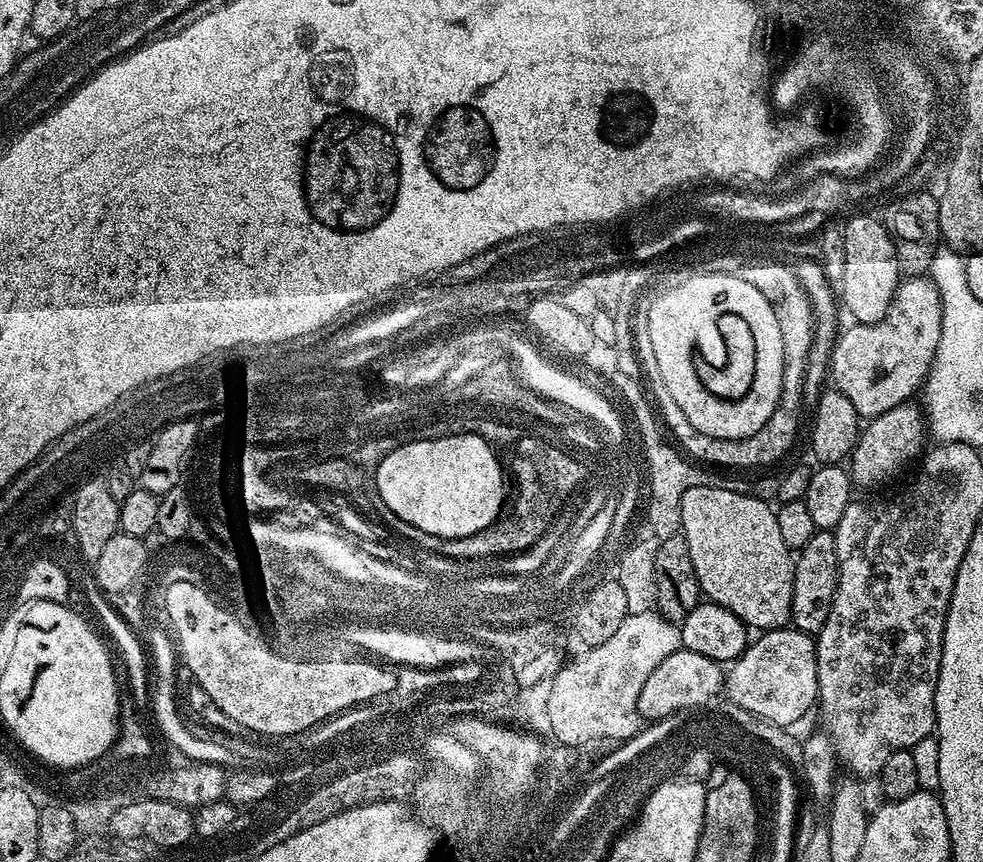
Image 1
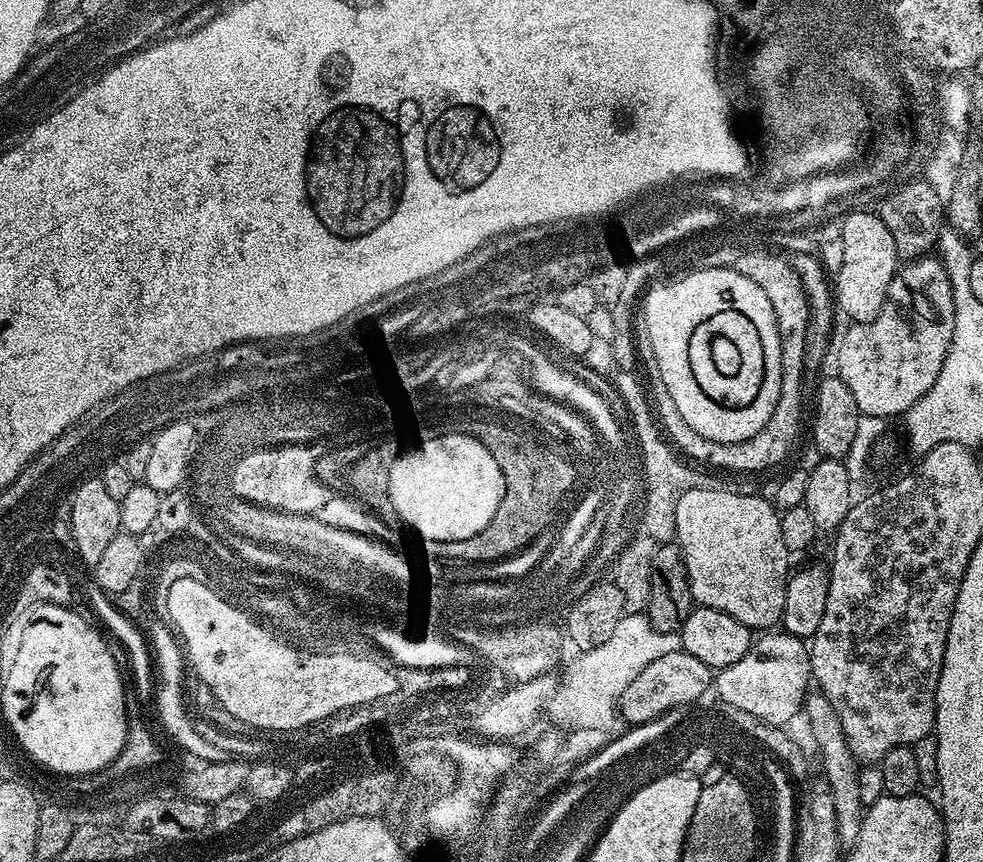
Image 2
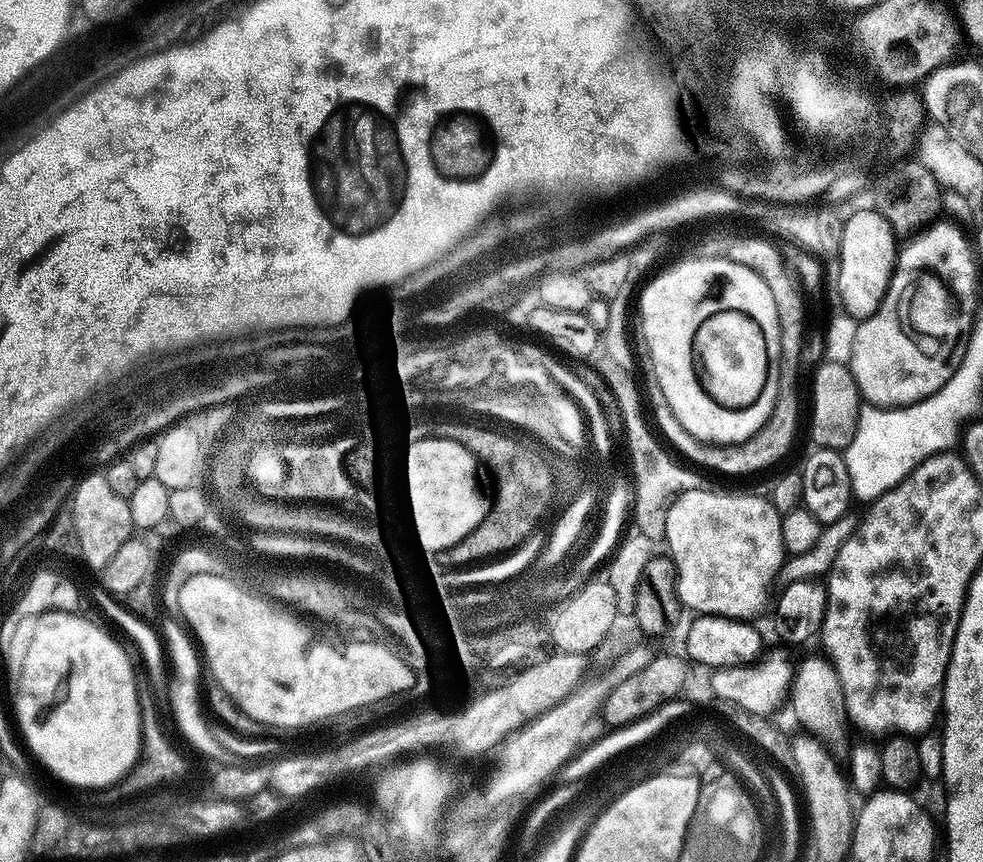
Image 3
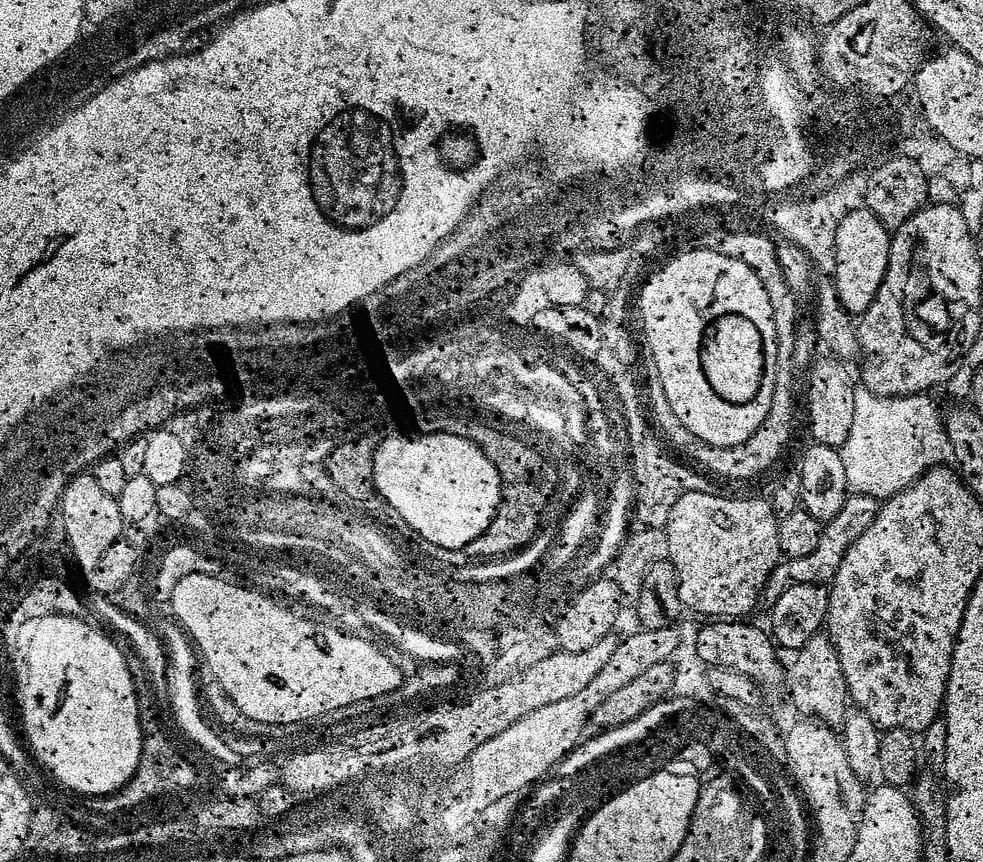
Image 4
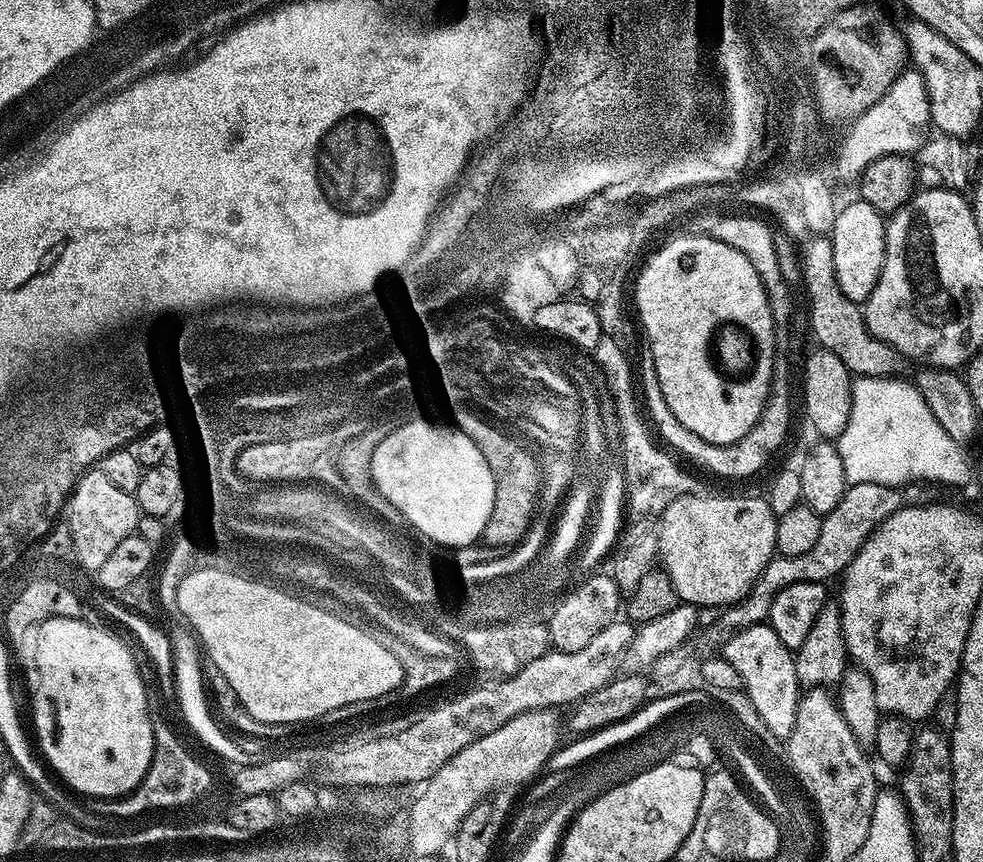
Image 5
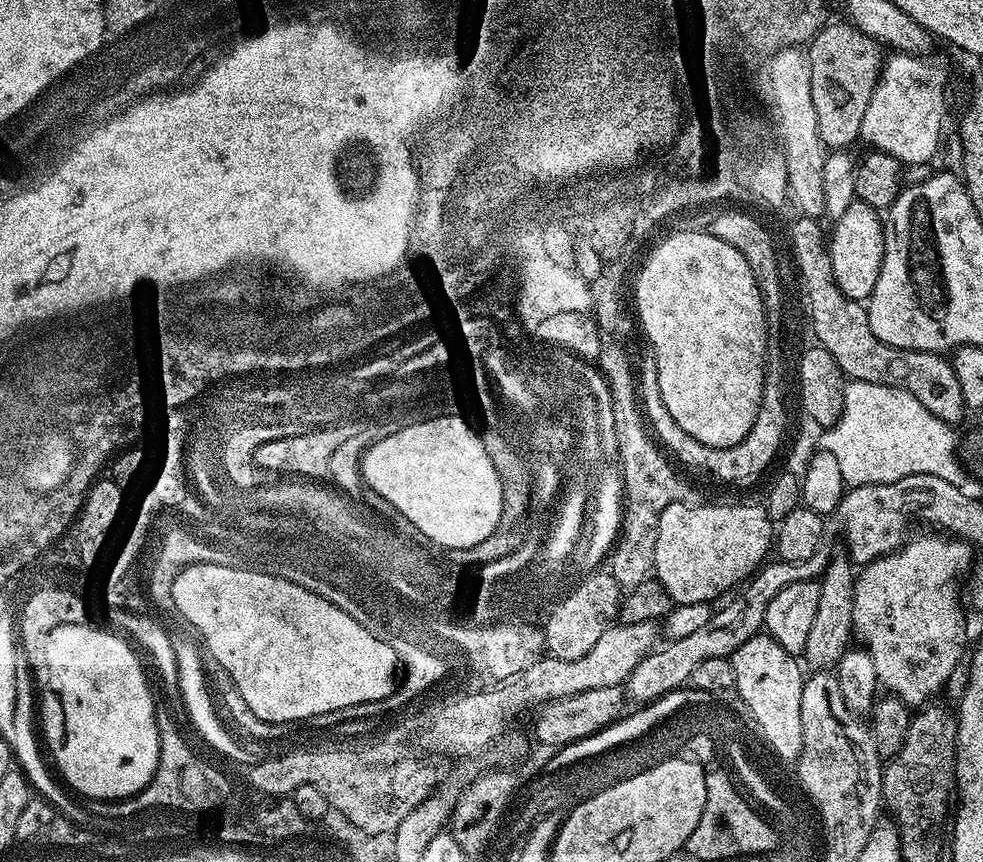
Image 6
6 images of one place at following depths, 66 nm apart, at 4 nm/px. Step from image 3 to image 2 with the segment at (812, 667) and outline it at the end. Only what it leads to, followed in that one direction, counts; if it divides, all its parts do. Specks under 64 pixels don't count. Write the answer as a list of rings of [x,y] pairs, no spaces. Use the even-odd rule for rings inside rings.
[[[812,694],[804,701],[803,719],[808,719],[808,728],[816,739],[816,748],[820,751],[820,760],[824,763],[824,774],[830,784],[832,804],[836,808],[836,821],[840,827],[841,845],[855,844],[860,833],[860,823],[864,821],[866,805],[860,801],[858,761],[846,742],[846,734],[842,730],[842,722],[836,713],[836,705],[823,694]]]

